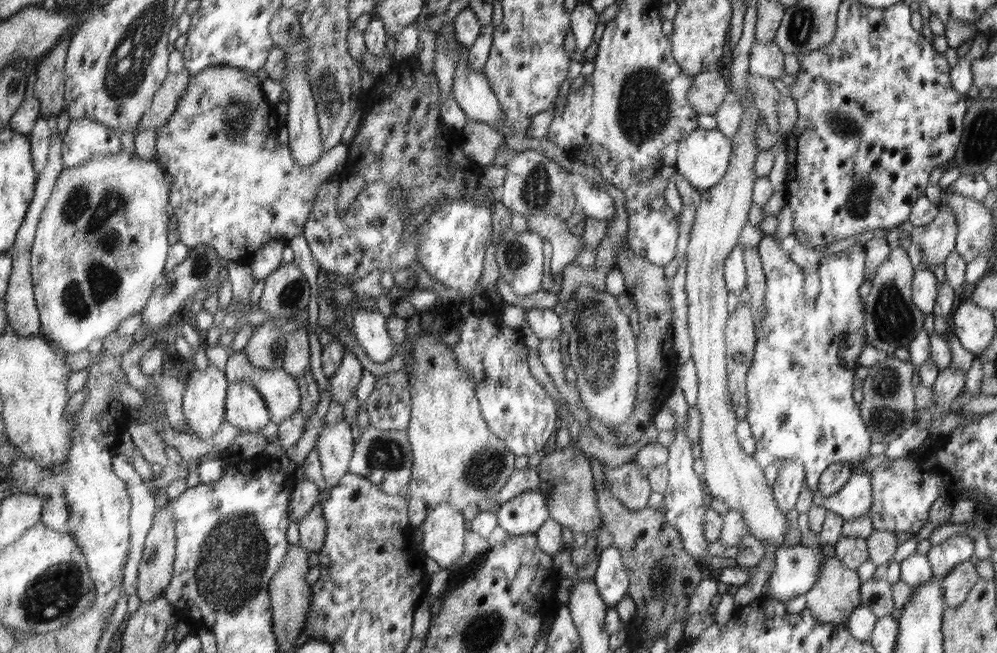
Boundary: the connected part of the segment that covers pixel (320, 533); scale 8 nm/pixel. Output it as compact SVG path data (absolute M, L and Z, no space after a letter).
M317 504L304 516L299 528L299 546L308 550L308 553L320 553L326 544L328 524L325 520L323 508Z

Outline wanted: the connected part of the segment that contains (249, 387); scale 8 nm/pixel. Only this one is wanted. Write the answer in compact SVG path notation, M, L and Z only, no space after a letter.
M234 381L227 386L224 416L242 432L260 432L270 424L270 412L261 392L249 382Z

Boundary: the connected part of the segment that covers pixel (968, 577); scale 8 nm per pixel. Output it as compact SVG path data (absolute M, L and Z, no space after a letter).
M970 561L957 564L942 580L946 607L960 606L969 595L972 587L980 580L976 566Z

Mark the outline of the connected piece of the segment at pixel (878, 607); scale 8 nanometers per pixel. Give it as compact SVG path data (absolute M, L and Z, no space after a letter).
M886 577L872 578L862 582L860 598L862 598L862 606L868 607L877 618L890 616L895 607L891 583Z

